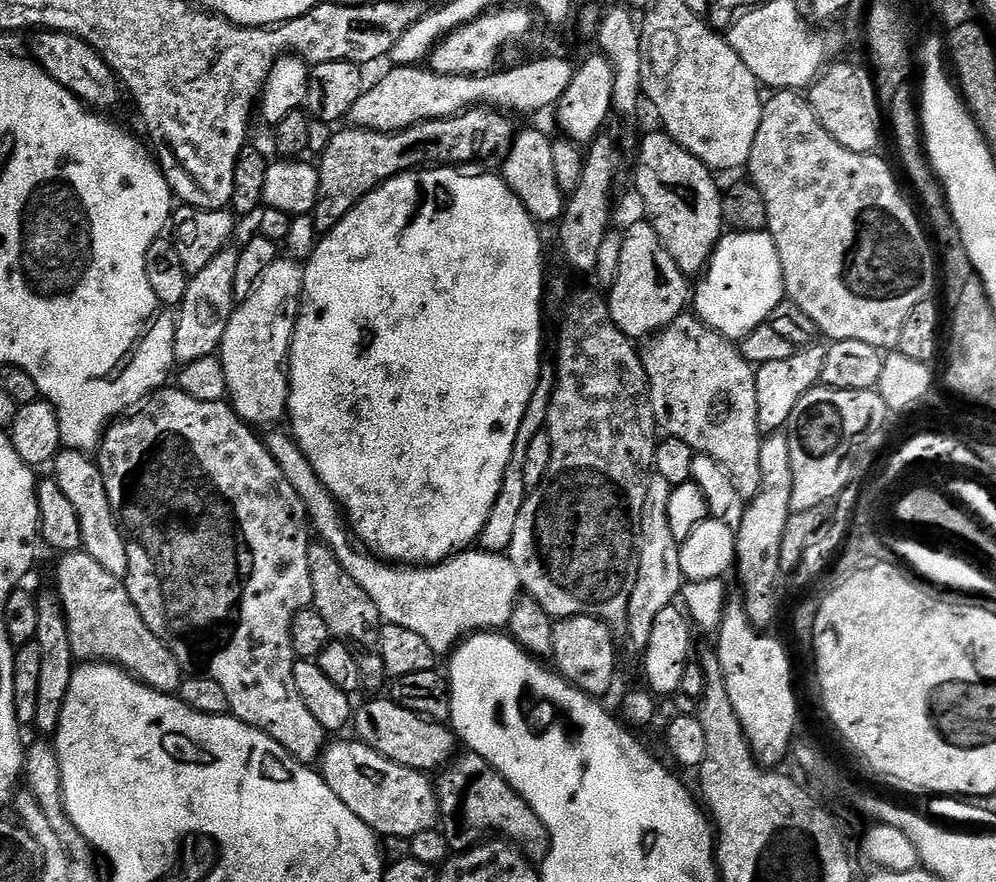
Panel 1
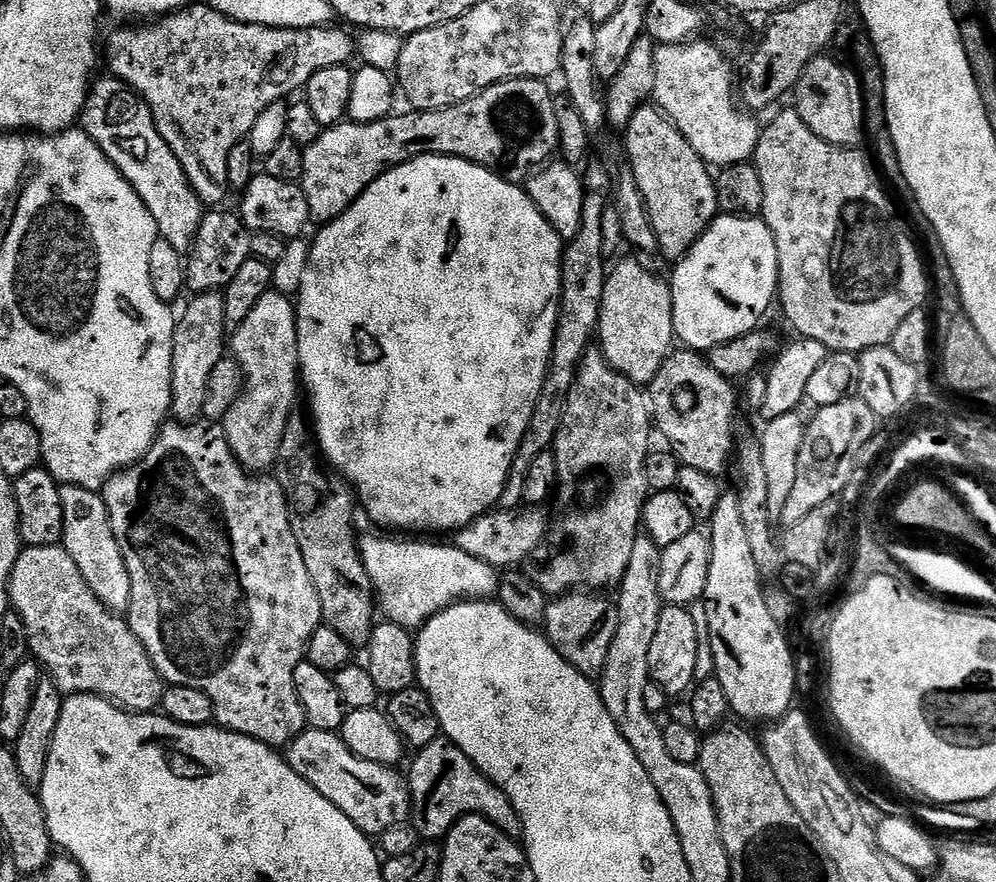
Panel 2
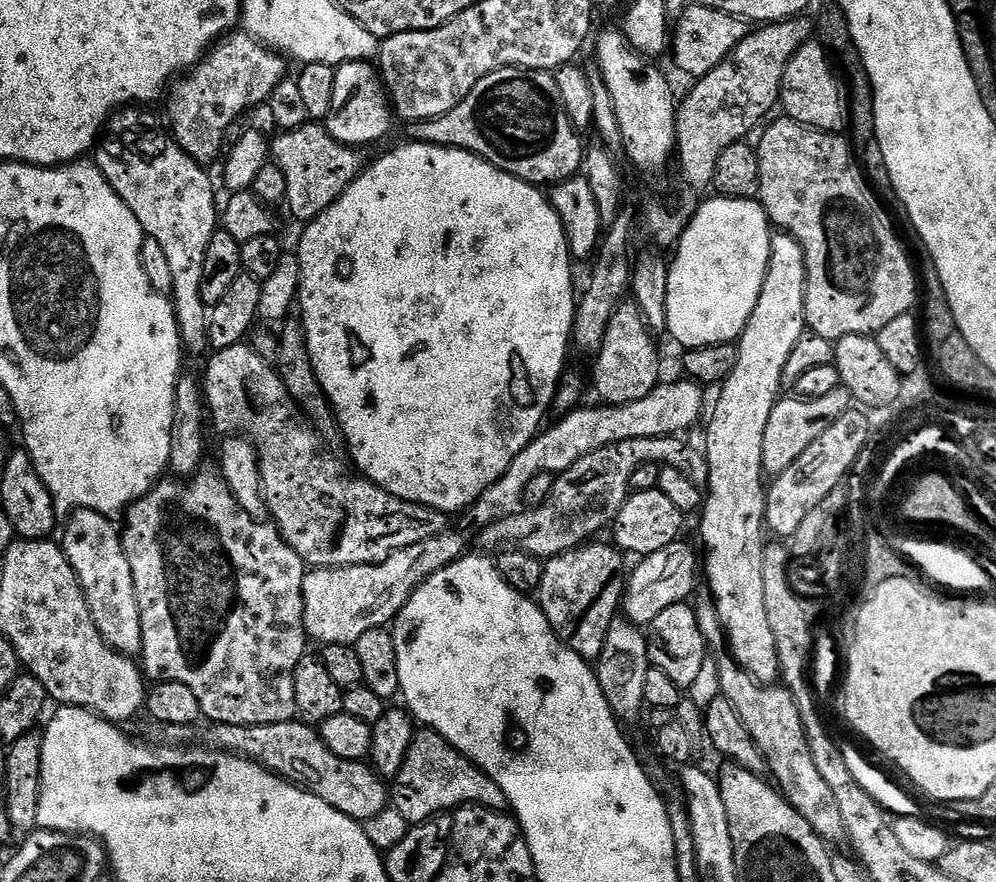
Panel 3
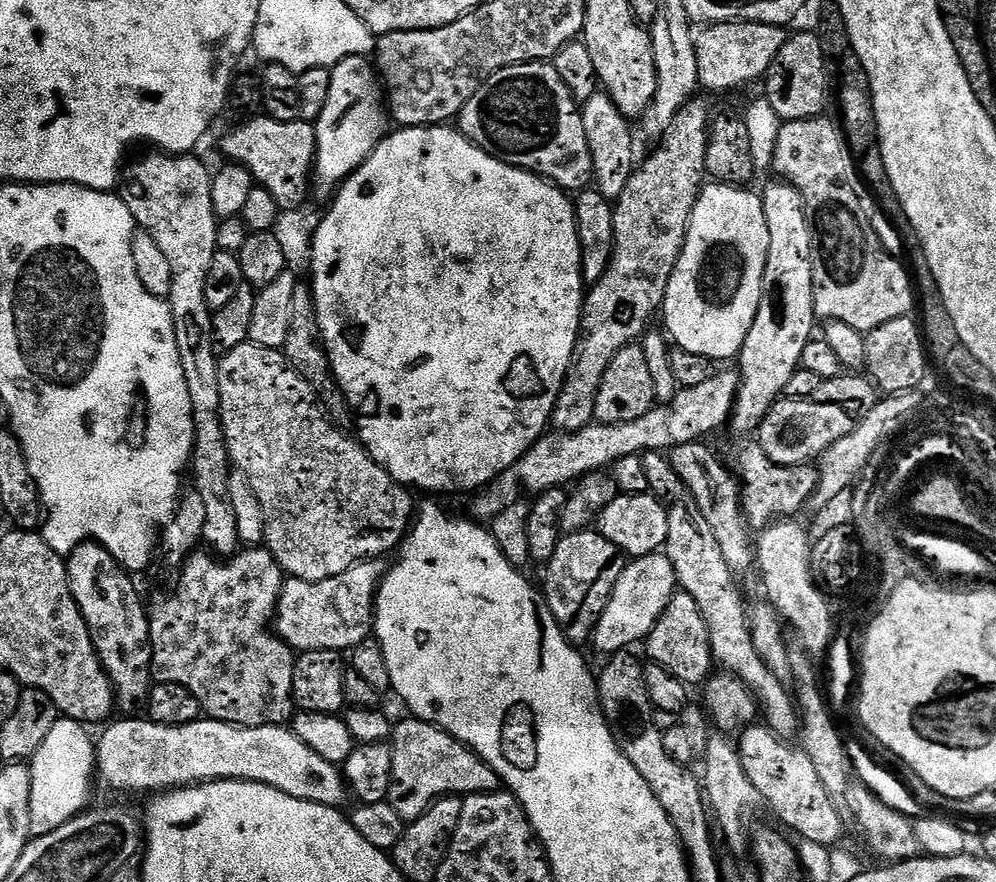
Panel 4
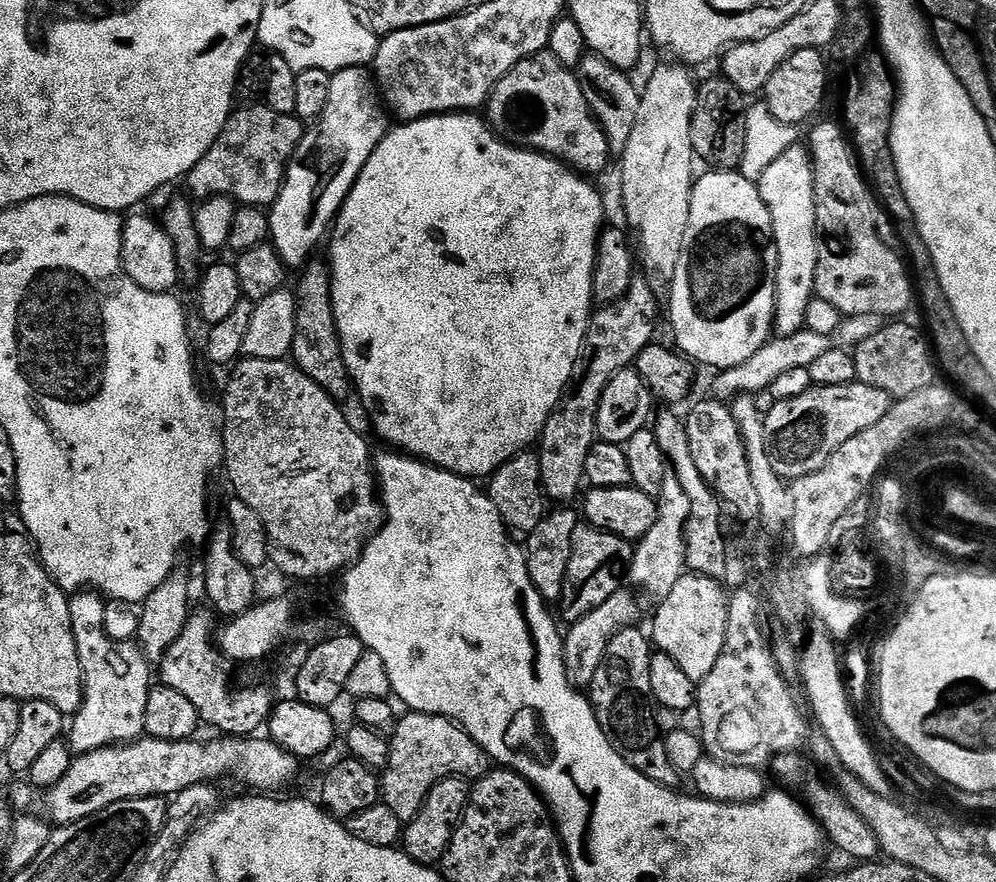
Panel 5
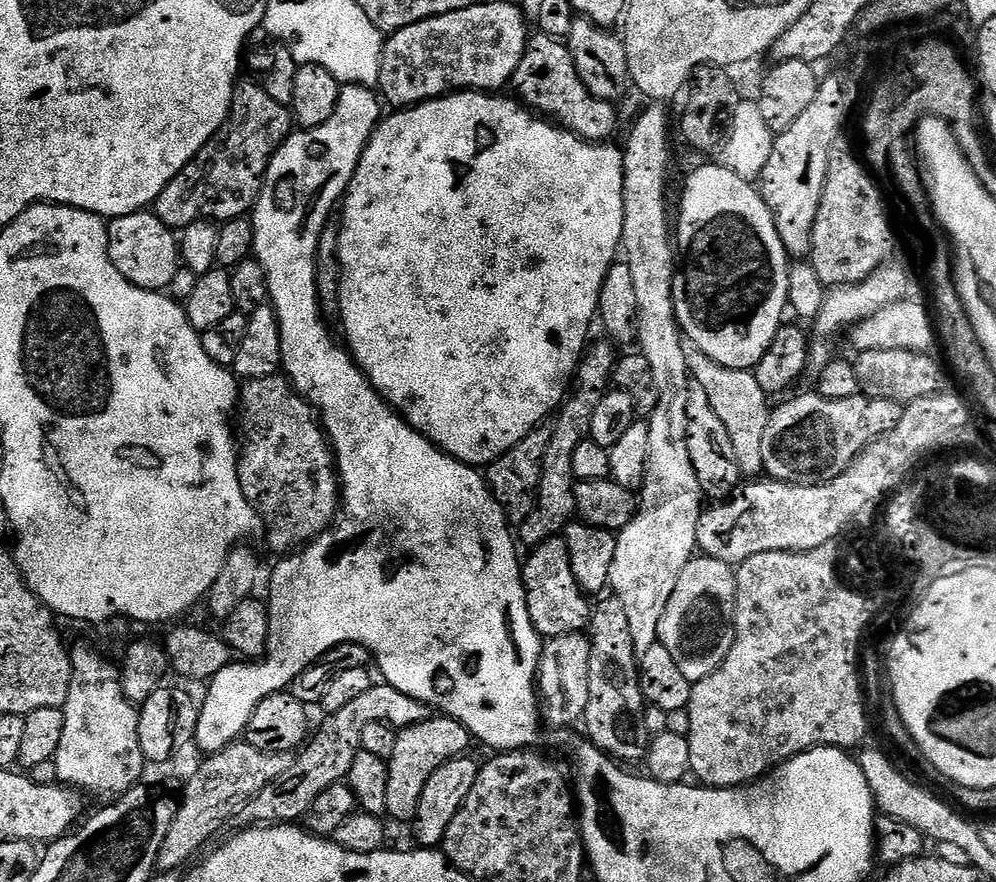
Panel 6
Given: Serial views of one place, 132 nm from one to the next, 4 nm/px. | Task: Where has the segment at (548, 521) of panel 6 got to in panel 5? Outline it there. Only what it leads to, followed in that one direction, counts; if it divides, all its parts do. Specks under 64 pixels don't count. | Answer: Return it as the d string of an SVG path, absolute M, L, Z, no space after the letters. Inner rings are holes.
M633 279L622 299L597 307L592 313L580 357L564 389L564 397L556 403L538 441L540 485L544 487L545 497L549 501L572 502L576 495L581 495L580 484L585 483L586 454L590 454L593 444L598 440L596 423L602 394L612 376L635 365L638 354L642 354L647 344L653 343L655 336L652 335L656 332L656 296L652 291L653 285L647 279Z

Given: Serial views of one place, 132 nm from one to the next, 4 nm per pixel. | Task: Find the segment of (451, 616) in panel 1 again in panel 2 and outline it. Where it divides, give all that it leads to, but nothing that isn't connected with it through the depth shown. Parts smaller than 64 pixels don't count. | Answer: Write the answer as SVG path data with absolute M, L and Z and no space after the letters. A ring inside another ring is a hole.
M391 535L364 536L358 540L360 556L364 560L364 569L370 578L375 595L378 597L378 608L384 612L393 624L401 624L403 628L416 630L425 620L437 616L443 608L452 604L459 604L462 600L478 600L492 598L498 592L498 572L486 562L478 558L470 558L462 549L448 544L419 544L416 538L400 538L404 540L391 540Z

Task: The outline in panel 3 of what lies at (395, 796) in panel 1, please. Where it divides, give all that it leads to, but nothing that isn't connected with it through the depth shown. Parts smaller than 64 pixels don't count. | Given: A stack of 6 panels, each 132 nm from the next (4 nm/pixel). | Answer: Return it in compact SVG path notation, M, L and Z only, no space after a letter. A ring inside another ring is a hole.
M287 720L281 724L266 726L218 724L211 730L211 747L261 764L269 772L274 772L277 776L282 776L285 780L322 798L322 802L334 806L334 810L346 814L352 820L369 820L374 818L374 814L389 807L389 785L381 780L367 763L330 754L326 742L322 742L319 731L313 725Z

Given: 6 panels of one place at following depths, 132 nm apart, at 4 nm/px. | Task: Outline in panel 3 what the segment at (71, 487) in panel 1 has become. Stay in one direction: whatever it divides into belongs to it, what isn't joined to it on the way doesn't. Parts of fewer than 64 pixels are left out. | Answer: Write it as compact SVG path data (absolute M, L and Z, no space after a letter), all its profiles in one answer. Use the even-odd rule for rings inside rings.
M78 508L67 517L62 547L78 582L84 591L94 626L102 638L123 656L139 657L144 651L142 622L138 610L138 598L134 590L134 574L130 574L130 562L124 553L122 532L111 519L94 510Z

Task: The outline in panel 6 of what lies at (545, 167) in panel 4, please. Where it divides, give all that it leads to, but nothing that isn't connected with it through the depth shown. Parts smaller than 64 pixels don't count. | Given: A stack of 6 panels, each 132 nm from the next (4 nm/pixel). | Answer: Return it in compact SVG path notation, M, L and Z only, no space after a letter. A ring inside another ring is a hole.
M543 34L533 35L510 84L516 87L515 95L525 108L584 140L611 141L620 124L617 105L594 98L594 94L586 90L582 78L578 78L574 58L570 58L570 50L564 40Z

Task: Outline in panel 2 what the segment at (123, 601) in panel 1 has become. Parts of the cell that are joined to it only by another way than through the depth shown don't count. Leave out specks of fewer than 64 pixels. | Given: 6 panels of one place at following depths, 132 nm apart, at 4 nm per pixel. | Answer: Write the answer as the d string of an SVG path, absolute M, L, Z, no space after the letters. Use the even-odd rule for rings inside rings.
M38 546L37 548L25 547L21 551L18 562L14 562L12 577L8 583L8 599L10 601L11 611L18 613L22 622L26 622L26 634L28 635L29 653L46 669L47 675L55 680L60 691L65 694L87 694L90 696L103 696L104 699L120 705L121 708L127 708L129 712L156 712L160 706L160 699L164 696L166 681L158 674L150 654L146 654L146 646L134 634L134 630L128 625L127 619L123 615L117 614L111 608L107 608L103 602L96 597L94 590L82 578L78 570L78 562L70 558L70 554L62 546Z

